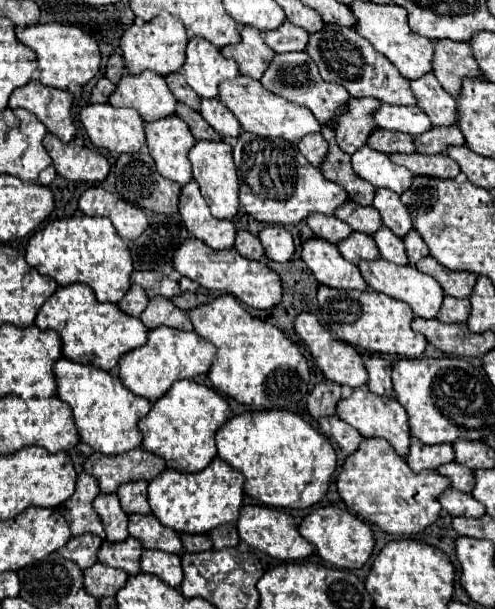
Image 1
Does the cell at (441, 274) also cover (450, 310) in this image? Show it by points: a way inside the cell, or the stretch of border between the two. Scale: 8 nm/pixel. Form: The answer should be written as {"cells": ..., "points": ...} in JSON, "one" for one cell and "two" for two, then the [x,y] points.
{"cells":"two","points":[[444,295],[452,295],[453,297],[458,298],[469,298]]}

